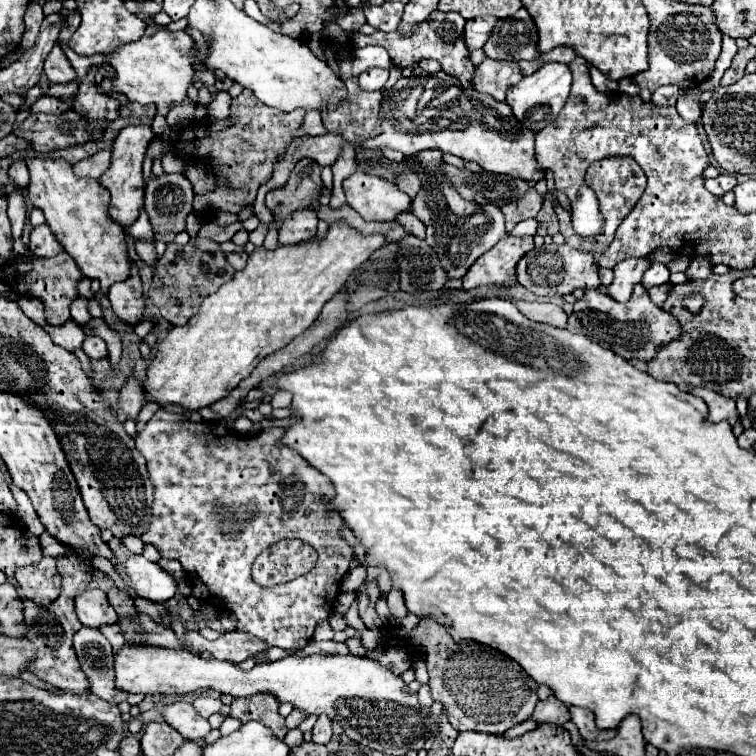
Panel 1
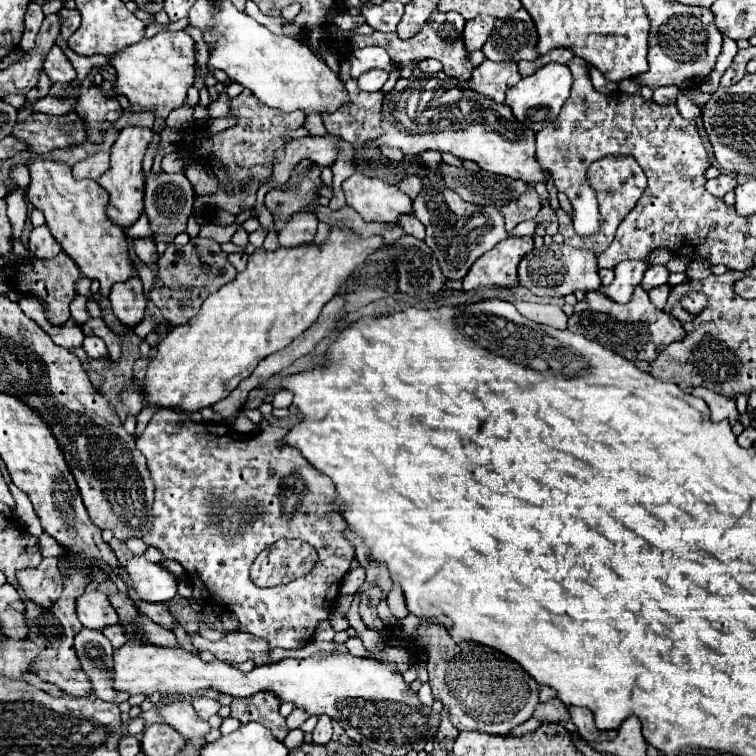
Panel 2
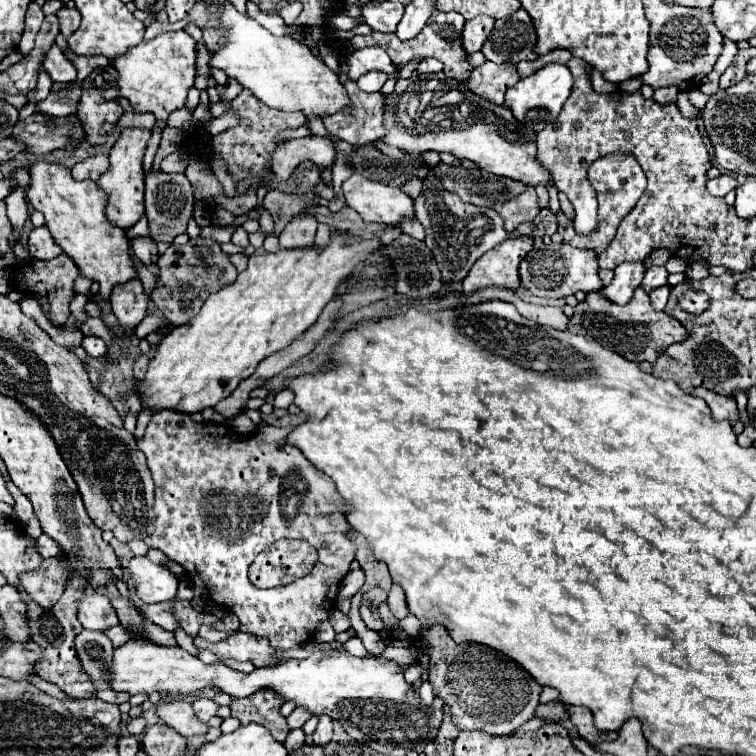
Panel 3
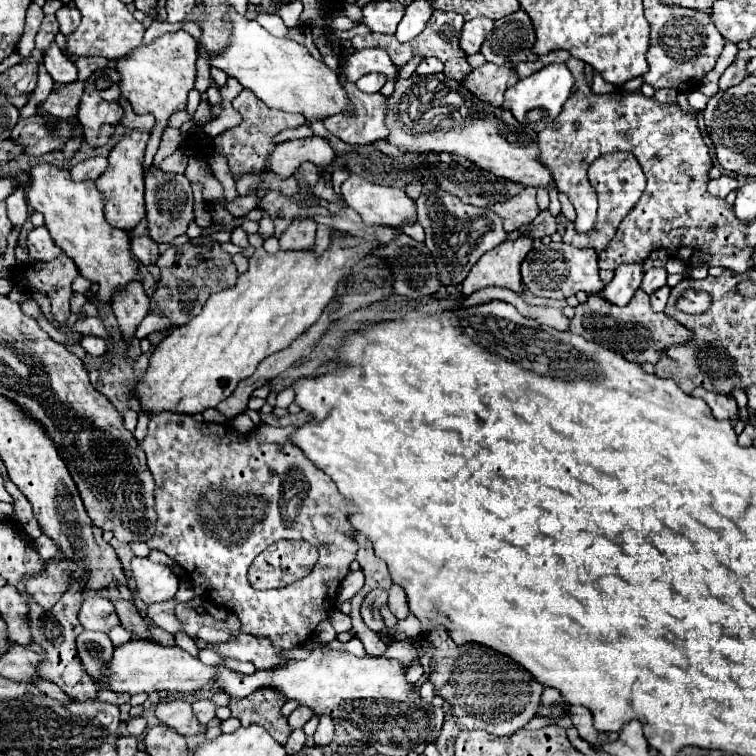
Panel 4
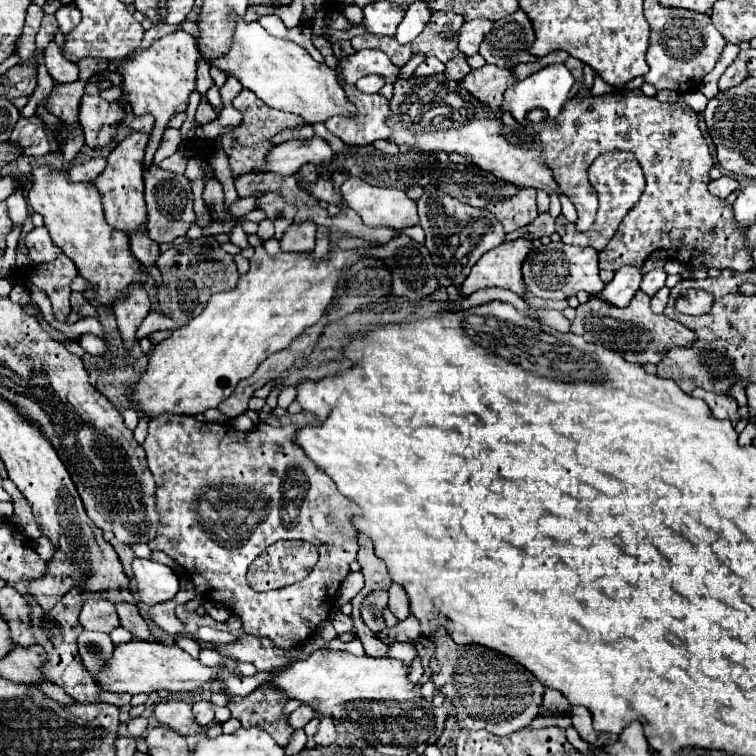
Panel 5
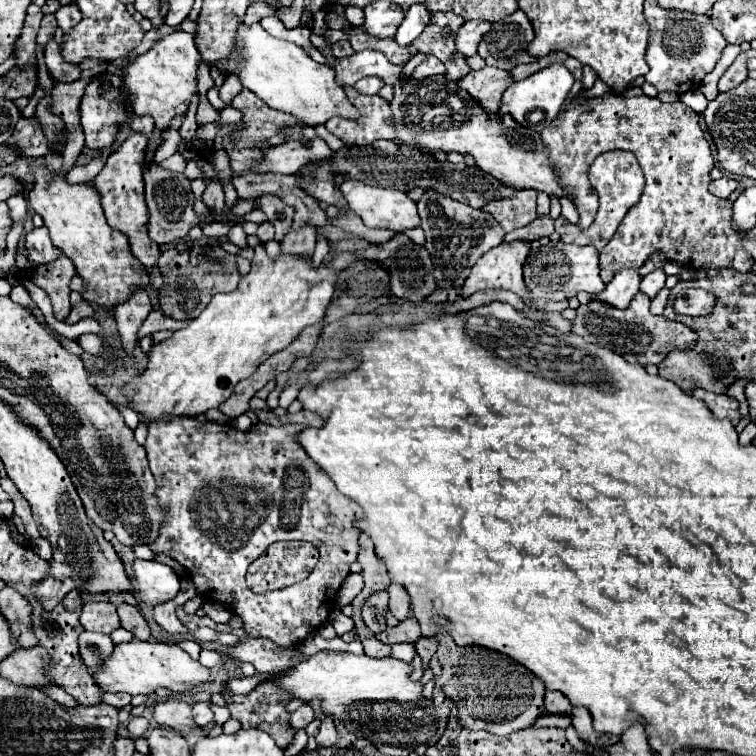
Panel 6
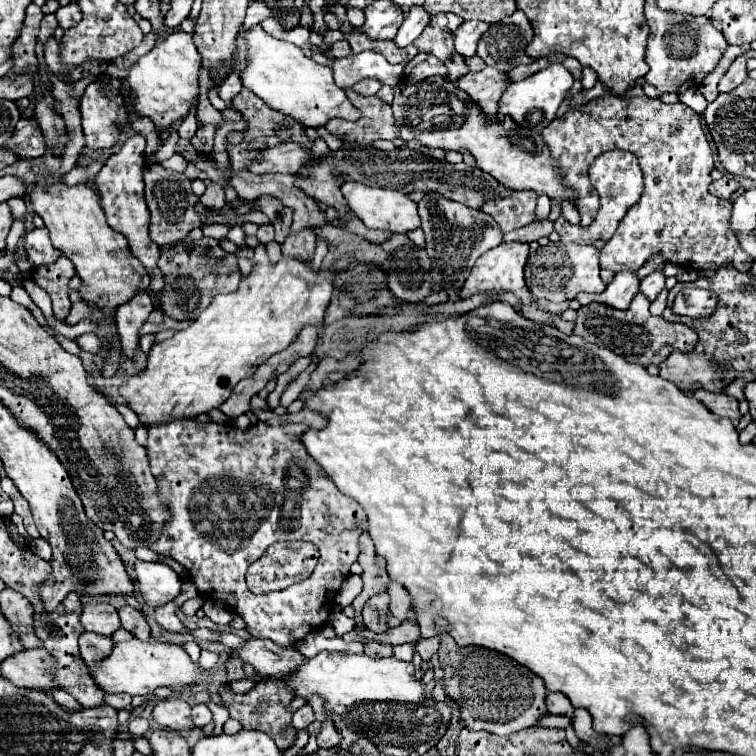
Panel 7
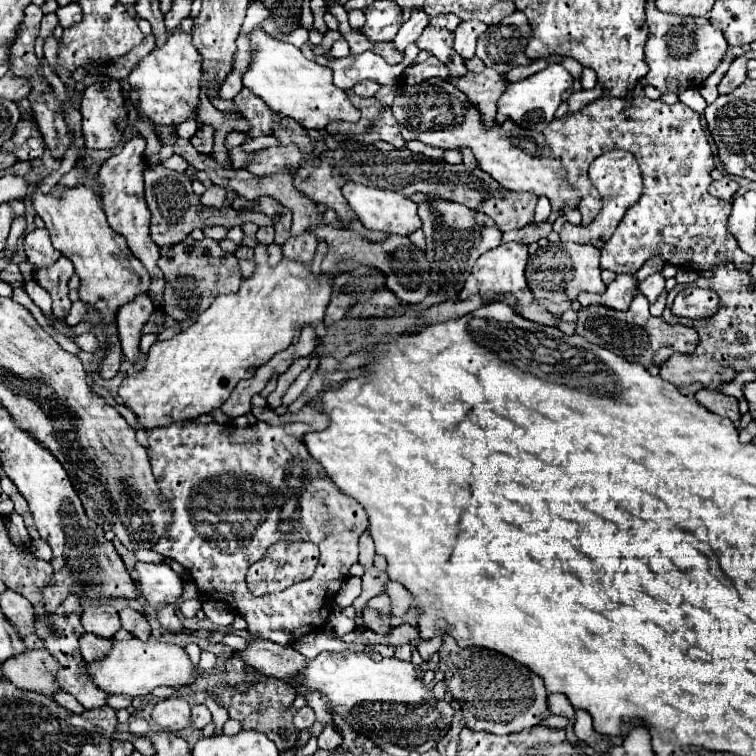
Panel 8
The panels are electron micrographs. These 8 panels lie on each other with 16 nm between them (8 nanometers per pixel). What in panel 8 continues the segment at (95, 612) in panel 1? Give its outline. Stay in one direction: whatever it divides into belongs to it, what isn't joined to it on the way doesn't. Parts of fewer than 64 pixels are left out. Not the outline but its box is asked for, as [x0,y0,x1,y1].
[82,604,120,638]

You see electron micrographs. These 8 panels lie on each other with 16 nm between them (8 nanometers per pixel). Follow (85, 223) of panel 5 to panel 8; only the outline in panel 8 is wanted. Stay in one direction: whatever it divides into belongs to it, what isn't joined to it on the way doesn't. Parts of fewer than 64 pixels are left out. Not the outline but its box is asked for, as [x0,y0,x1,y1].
[32,186,150,378]

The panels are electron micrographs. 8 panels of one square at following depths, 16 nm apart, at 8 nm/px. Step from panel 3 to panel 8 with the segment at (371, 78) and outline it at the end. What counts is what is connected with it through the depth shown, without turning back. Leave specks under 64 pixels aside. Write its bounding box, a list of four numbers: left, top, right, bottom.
[352,82,380,98]

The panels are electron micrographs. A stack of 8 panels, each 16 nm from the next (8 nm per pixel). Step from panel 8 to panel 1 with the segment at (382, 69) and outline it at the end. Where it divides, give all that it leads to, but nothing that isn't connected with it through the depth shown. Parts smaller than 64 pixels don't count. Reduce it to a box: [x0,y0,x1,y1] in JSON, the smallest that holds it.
[352,46,392,76]

